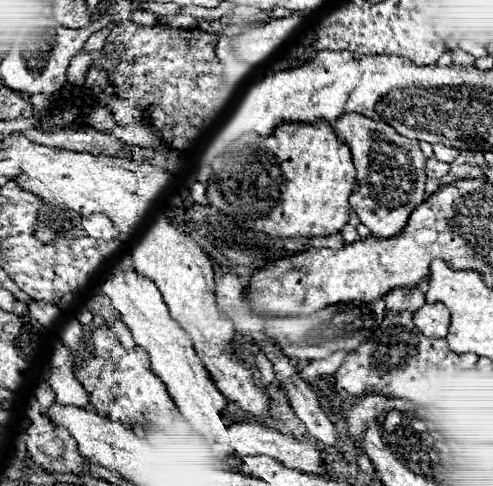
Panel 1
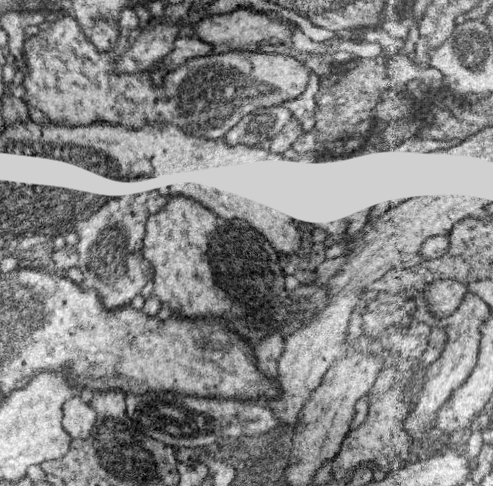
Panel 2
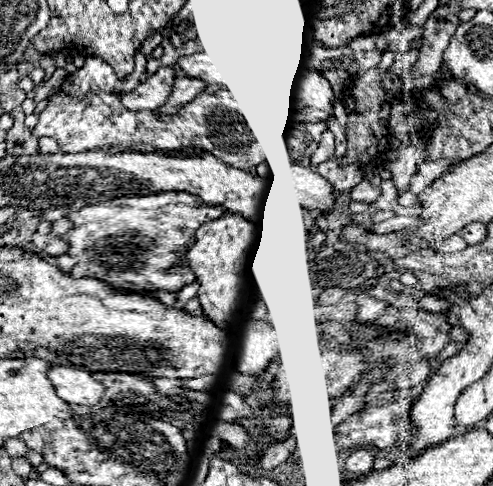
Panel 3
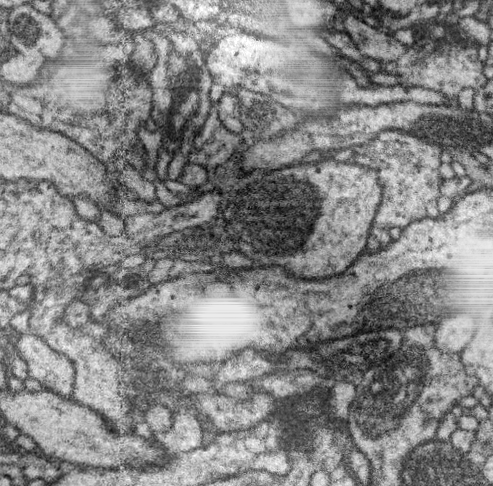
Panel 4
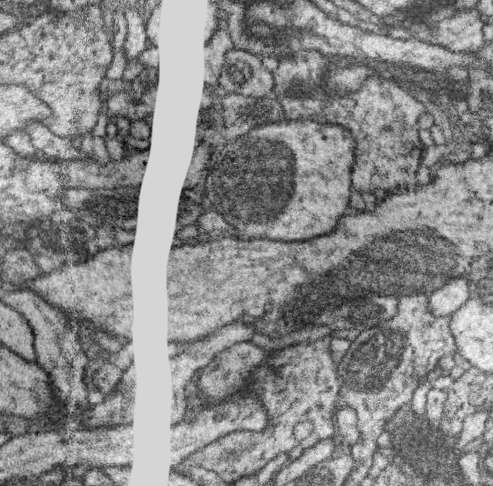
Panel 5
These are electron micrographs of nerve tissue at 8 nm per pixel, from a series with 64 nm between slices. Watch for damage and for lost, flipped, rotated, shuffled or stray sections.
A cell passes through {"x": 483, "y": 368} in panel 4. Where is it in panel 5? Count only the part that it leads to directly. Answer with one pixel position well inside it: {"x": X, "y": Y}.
{"x": 492, "y": 329}

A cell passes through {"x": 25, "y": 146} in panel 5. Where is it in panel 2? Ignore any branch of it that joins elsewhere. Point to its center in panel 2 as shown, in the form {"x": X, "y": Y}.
{"x": 435, "y": 247}

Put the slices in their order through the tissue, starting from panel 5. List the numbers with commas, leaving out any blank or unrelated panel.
5, 4, 3, 2, 1

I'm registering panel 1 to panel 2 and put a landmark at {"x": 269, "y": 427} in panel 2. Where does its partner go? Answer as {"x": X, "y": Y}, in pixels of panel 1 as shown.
{"x": 227, "y": 351}

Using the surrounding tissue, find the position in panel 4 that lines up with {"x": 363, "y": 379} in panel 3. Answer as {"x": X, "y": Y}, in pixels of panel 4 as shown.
{"x": 158, "y": 335}

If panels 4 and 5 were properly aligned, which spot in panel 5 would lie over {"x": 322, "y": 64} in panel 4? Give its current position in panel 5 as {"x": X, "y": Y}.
{"x": 304, "y": 13}

